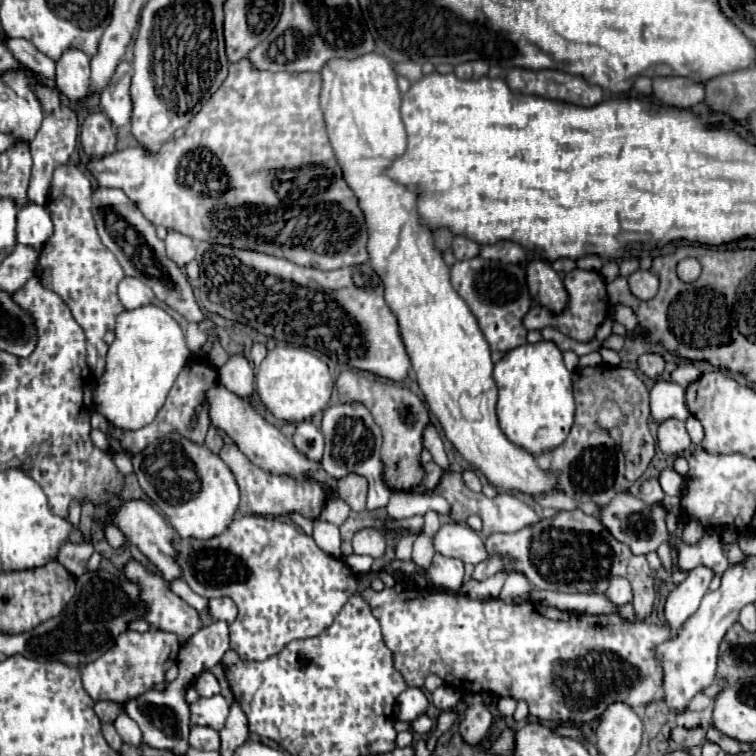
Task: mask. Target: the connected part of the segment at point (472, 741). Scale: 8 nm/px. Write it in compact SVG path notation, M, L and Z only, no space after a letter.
M470 694L464 698L464 702L466 712L460 720L458 732L468 746L480 746L492 724L492 712L480 694Z

